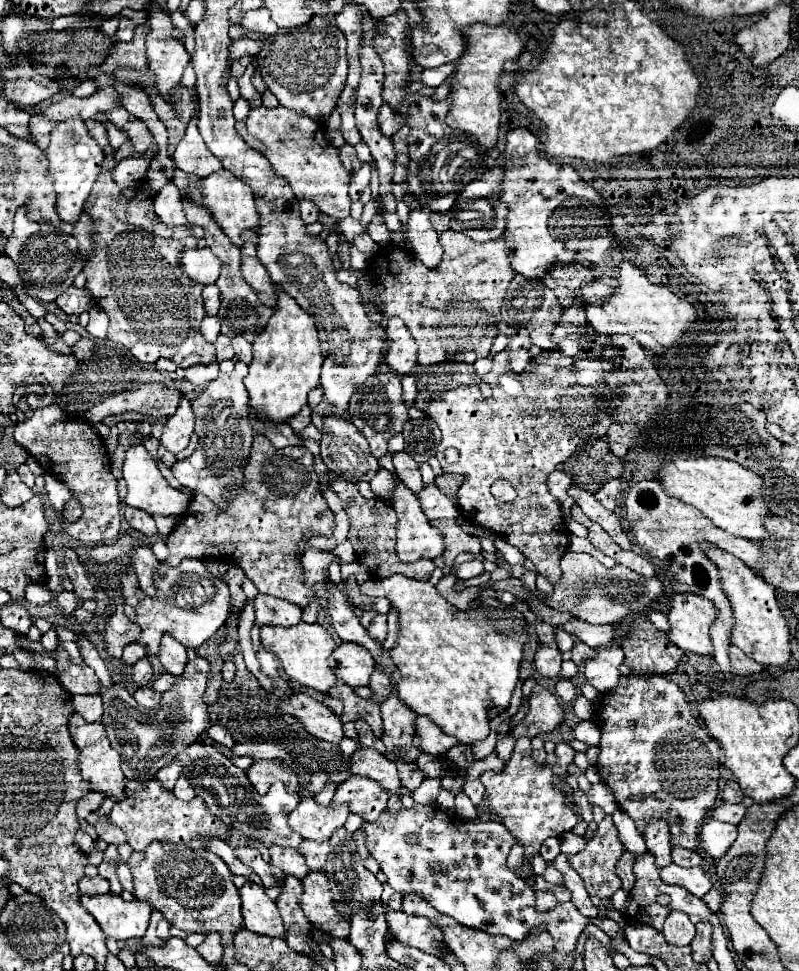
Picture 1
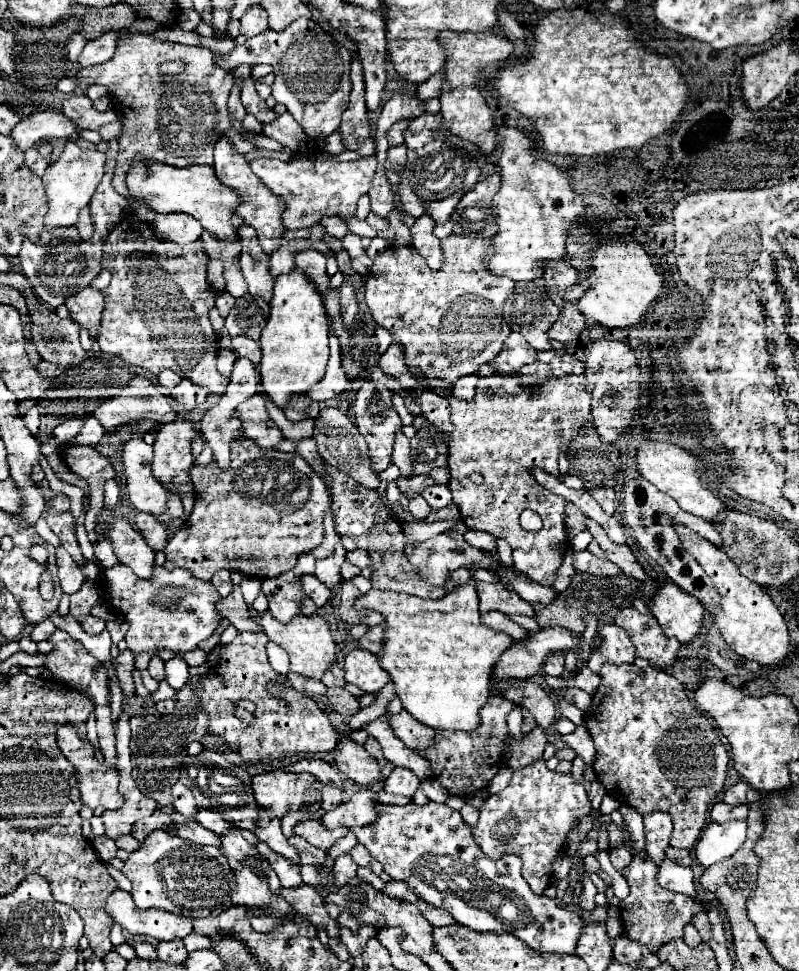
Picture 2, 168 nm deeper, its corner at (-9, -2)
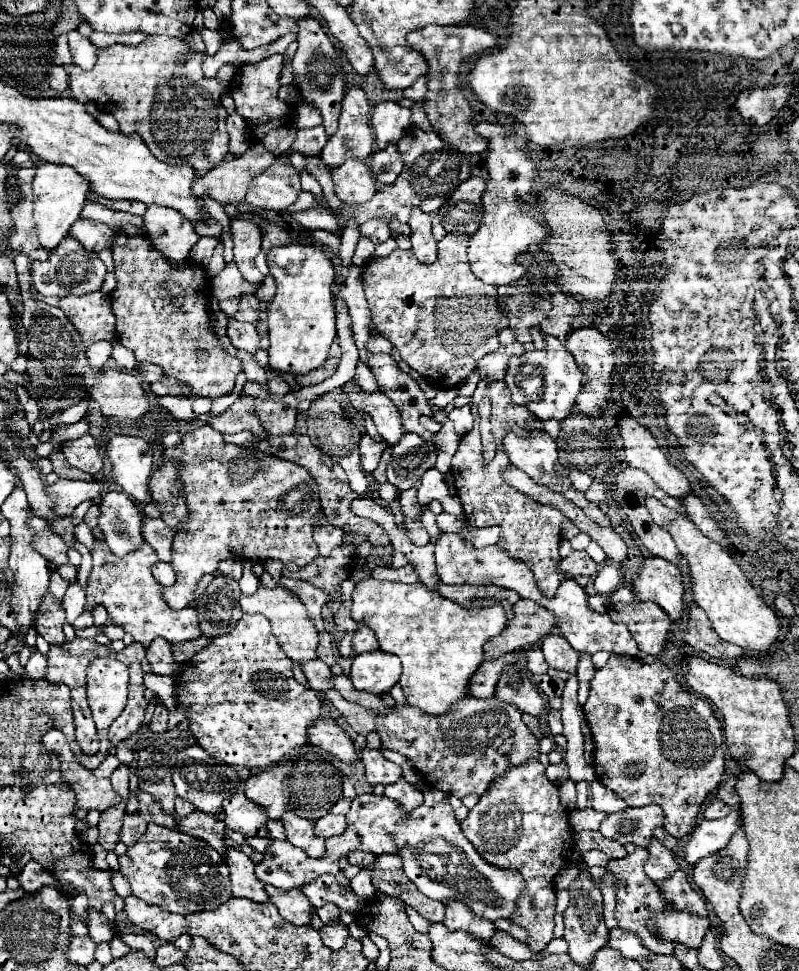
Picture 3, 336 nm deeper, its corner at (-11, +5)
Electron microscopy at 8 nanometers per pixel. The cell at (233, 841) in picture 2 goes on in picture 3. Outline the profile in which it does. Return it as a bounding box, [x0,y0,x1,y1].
[178,811,228,855]

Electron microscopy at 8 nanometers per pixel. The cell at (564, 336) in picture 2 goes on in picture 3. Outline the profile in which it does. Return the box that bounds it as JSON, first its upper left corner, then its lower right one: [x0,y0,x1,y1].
[539,301,581,339]

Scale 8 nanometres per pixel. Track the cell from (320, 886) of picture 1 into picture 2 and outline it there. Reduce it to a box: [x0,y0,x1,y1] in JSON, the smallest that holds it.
[276,884,338,938]

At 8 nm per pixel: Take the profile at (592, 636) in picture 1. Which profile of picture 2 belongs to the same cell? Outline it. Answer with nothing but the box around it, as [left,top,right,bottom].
[494,628,580,686]

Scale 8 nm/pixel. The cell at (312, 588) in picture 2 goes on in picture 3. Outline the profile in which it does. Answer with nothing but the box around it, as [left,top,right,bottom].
[282,577,330,631]

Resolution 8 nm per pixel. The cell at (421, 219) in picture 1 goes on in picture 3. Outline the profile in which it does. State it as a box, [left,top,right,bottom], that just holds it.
[408,207,436,263]

